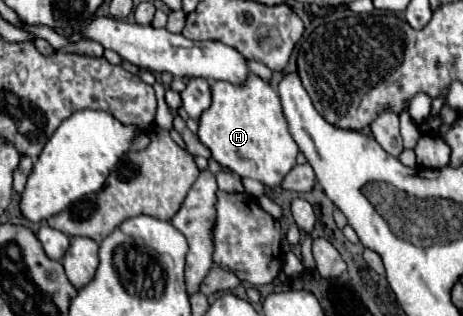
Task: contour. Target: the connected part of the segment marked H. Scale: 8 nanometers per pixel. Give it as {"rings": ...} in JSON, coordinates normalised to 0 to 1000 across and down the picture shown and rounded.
{"rings":[[[540,231],[527,269],[462,256],[458,332],[428,383],[428,440],[458,478],[458,497],[518,560],[544,560],[592,604],[613,554],[639,522],[644,459],[635,453],[618,370],[609,358],[605,307],[579,256]]]}

